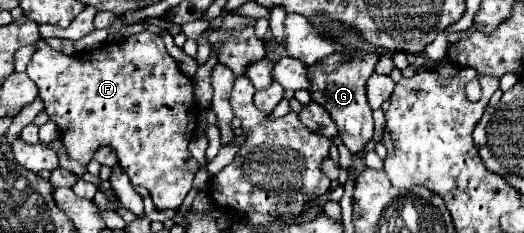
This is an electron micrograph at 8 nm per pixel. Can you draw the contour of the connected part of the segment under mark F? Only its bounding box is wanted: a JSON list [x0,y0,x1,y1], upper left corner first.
[27,30,199,210]

